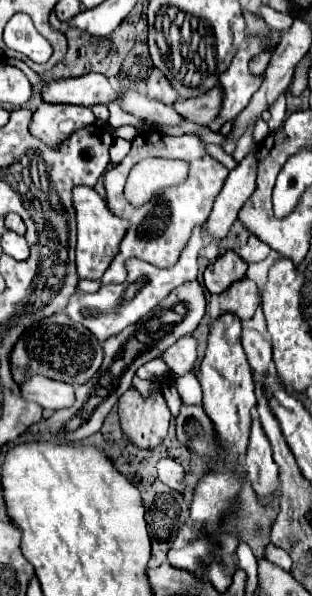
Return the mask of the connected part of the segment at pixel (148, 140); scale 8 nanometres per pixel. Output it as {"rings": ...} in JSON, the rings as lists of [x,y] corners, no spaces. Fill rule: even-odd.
{"rings":[[[159,132],[137,134],[133,140],[133,146],[131,146],[131,152],[117,166],[113,166],[111,170],[105,172],[107,204],[113,210],[113,214],[129,220],[131,226],[129,226],[129,232],[125,234],[125,240],[121,242],[119,254],[115,256],[109,270],[103,274],[101,284],[103,286],[121,284],[121,280],[127,278],[125,262],[131,256],[149,256],[149,264],[153,264],[157,268],[173,266],[179,260],[185,244],[189,242],[193,228],[207,220],[207,216],[213,208],[213,200],[221,192],[221,188],[227,180],[227,174],[229,174],[229,170],[223,164],[219,164],[213,156],[209,156],[209,152],[205,150],[205,142],[197,134],[185,134],[185,136],[167,136],[167,134],[159,134]],[[151,156],[177,158],[177,160],[189,162],[189,176],[183,184],[161,190],[151,202],[147,202],[143,206],[133,206],[123,196],[123,186],[125,186],[127,174],[139,160],[145,160]]]}

